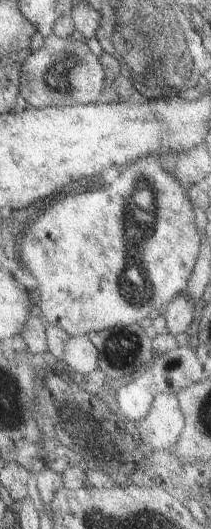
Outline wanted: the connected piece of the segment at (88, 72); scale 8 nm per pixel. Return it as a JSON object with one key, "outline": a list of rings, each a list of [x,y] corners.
{"outline":[[[53,33],[43,38],[39,49],[29,53],[20,66],[18,94],[27,106],[70,106],[98,103],[99,94],[106,89],[103,70],[86,42],[61,38]]]}

